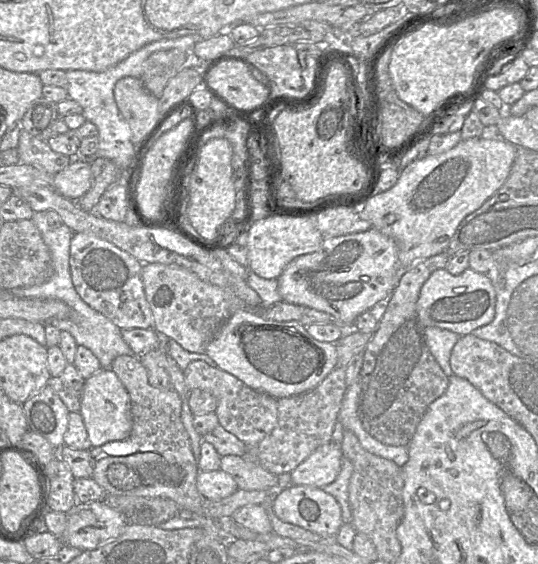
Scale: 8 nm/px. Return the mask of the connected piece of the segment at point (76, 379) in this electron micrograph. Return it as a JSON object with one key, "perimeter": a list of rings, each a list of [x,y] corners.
{"perimeter":[[[68,363],[59,376],[49,379],[47,385],[59,396],[69,412],[79,412],[84,383],[85,379],[74,364]]]}

